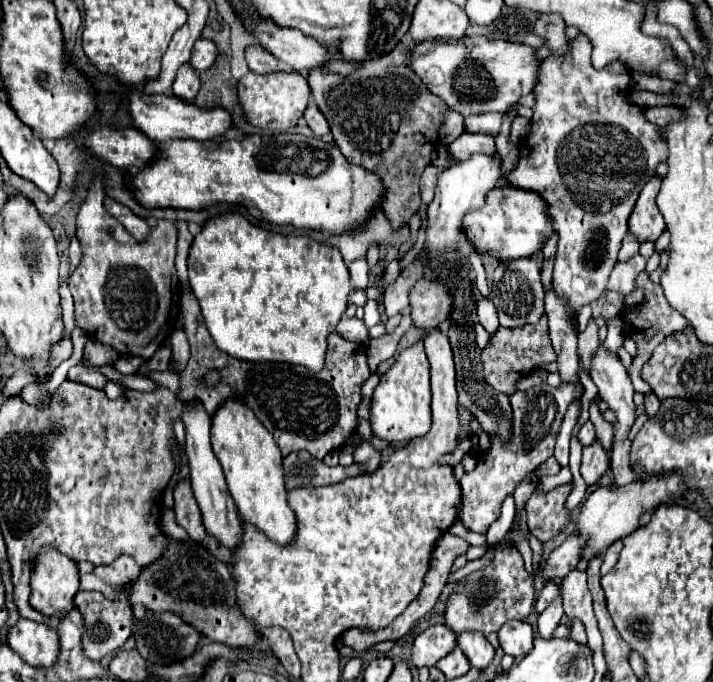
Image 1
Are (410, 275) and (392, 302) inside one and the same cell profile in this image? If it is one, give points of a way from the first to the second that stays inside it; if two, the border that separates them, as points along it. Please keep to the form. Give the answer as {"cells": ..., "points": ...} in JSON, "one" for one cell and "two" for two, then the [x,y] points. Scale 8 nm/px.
{"cells":"one","points":[[399,288]]}

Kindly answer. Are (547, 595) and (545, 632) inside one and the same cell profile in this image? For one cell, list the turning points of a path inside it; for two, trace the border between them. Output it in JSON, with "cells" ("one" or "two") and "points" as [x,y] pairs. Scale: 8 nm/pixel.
{"cells":"two","points":[[539,615],[554,601],[554,598],[557,597],[557,595],[560,592]]}

